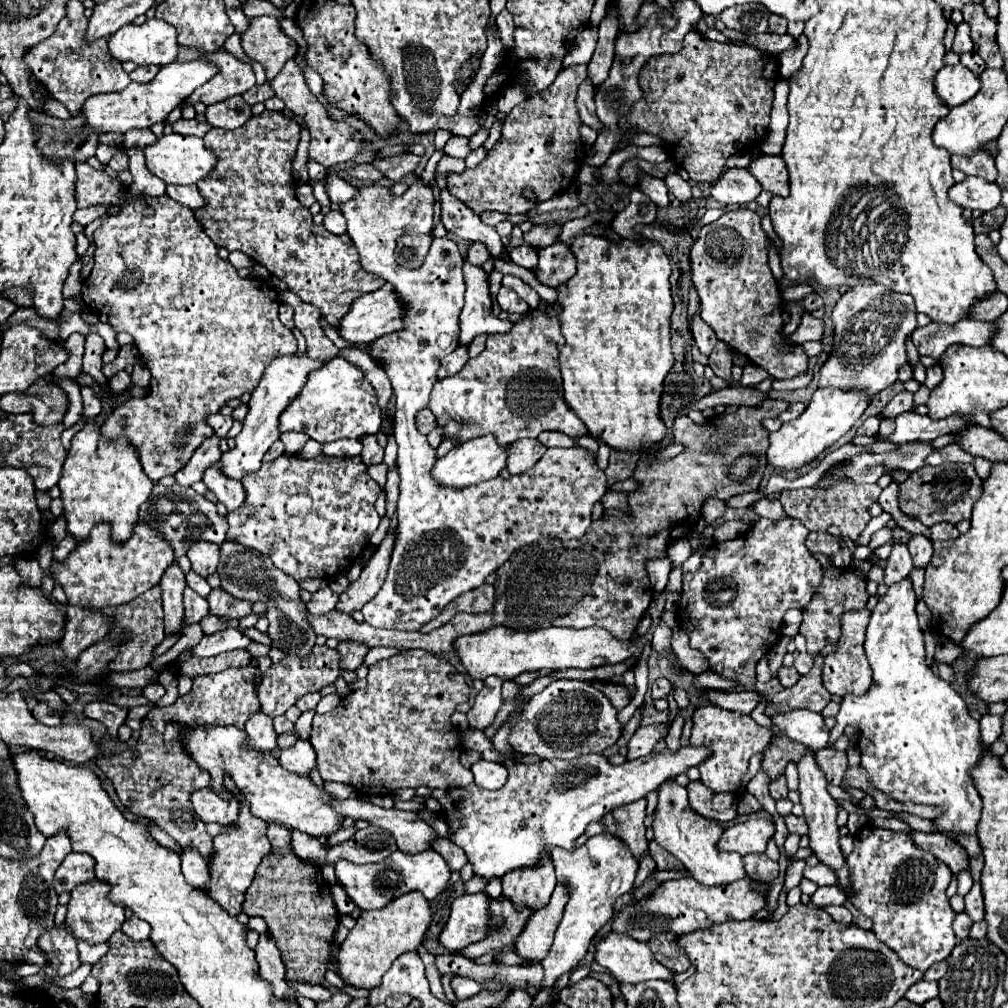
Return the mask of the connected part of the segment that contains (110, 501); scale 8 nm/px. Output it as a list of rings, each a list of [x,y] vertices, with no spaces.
[[[81,388],[81,394],[87,426],[73,436],[61,478],[57,482],[63,500],[63,516],[67,518],[67,534],[73,536],[77,544],[81,544],[89,538],[97,524],[107,522],[111,526],[111,540],[125,544],[125,540],[133,536],[139,506],[149,498],[153,482],[143,472],[137,452],[127,440],[101,438],[95,424],[95,416],[101,412],[101,400],[97,400],[89,388]]]

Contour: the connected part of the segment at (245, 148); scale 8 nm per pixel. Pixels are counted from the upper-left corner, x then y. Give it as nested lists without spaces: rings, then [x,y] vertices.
[[[265,110],[261,116],[251,116],[243,124],[243,128],[235,128],[235,130],[211,128],[203,136],[203,140],[205,146],[209,146],[217,154],[219,162],[213,168],[213,172],[197,184],[201,196],[205,198],[205,208],[195,212],[195,216],[203,224],[207,236],[211,236],[211,240],[217,246],[225,246],[229,252],[241,250],[247,256],[251,256],[255,262],[263,264],[273,276],[283,280],[289,286],[289,290],[295,292],[301,300],[319,308],[325,320],[333,328],[337,328],[339,320],[349,310],[349,304],[355,298],[381,288],[385,282],[373,274],[367,274],[359,266],[357,248],[347,234],[329,233],[324,226],[313,224],[309,208],[305,208],[295,198],[295,180],[291,176],[291,162],[295,158],[295,150],[299,144],[299,130],[301,126],[293,118],[269,110]]]

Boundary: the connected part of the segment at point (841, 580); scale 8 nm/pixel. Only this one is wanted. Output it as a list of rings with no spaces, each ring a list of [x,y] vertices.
[[[837,568],[837,570],[825,570],[823,582],[813,594],[811,602],[805,606],[803,612],[803,624],[799,632],[807,638],[807,652],[811,658],[815,658],[825,646],[835,644],[841,636],[841,616],[849,610],[861,610],[867,604],[869,594],[865,592],[865,580],[857,578],[857,574],[851,568]]]

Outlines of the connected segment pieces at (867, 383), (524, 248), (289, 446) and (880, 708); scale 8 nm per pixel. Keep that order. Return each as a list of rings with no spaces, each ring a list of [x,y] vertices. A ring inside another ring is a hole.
[[[885,286],[849,288],[833,308],[833,350],[819,370],[819,388],[861,390],[869,398],[889,388],[897,372],[907,364],[905,338],[917,328],[913,296],[887,290]]]
[[[521,244],[521,246],[513,246],[509,250],[509,258],[523,268],[535,268],[537,266],[537,250],[529,244]]]
[[[285,432],[285,434],[281,434],[281,442],[285,444],[285,452],[287,452],[287,454],[299,452],[299,450],[305,446],[307,440],[309,440],[309,436],[297,434],[297,432]]]
[[[907,576],[905,580],[887,588],[879,598],[865,636],[865,654],[873,668],[873,684],[863,696],[847,694],[843,696],[841,710],[837,714],[837,726],[845,728],[847,724],[857,724],[859,728],[859,750],[861,750],[861,768],[865,768],[873,788],[885,796],[901,802],[929,804],[945,808],[945,816],[933,820],[935,832],[941,832],[949,838],[977,834],[977,824],[981,820],[981,796],[973,784],[971,770],[981,762],[983,746],[979,736],[979,722],[969,716],[969,710],[963,698],[951,688],[949,682],[941,680],[925,664],[925,646],[923,632],[919,628],[915,612],[917,596],[913,582]]]

